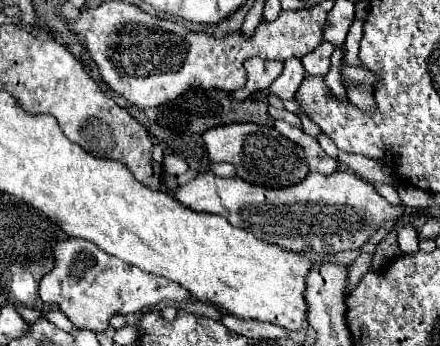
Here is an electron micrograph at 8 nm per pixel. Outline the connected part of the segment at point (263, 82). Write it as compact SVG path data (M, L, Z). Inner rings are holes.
M252 56L244 62L244 68L248 72L248 82L244 88L232 92L232 98L236 100L246 100L250 94L266 90L282 74L284 64L280 60L264 60L260 56Z

